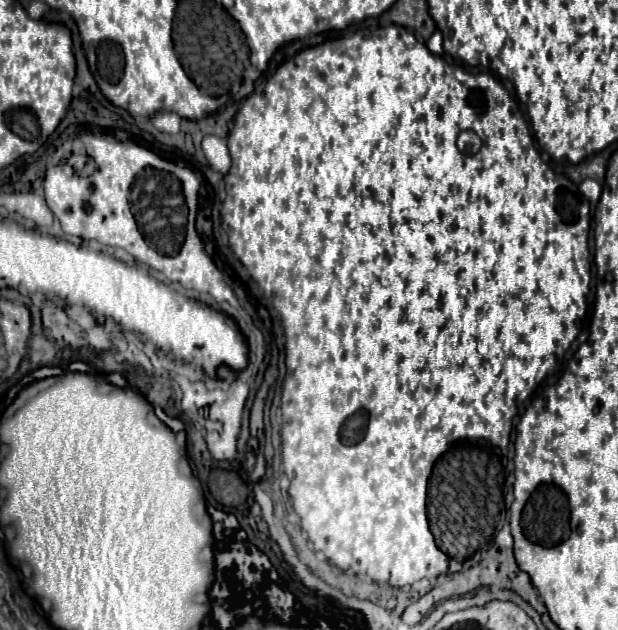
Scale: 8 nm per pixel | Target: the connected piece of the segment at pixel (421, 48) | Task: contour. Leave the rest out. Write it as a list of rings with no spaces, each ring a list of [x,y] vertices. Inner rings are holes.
[[[380,26],[378,29],[359,28],[344,38],[336,38],[330,42],[324,42],[322,46],[304,50],[296,54],[292,60],[282,64],[274,76],[268,78],[264,92],[250,96],[238,116],[236,116],[236,126],[228,136],[228,150],[232,156],[232,168],[226,174],[226,200],[222,206],[222,228],[226,228],[230,246],[238,260],[246,266],[250,276],[256,280],[256,284],[264,290],[264,296],[274,304],[276,312],[282,316],[284,324],[284,336],[286,336],[286,378],[284,378],[284,388],[282,388],[282,464],[284,472],[290,480],[290,498],[292,506],[300,518],[300,528],[308,534],[308,540],[316,552],[322,552],[332,566],[338,570],[346,572],[352,570],[356,576],[368,576],[374,582],[390,584],[394,588],[408,588],[423,578],[429,580],[438,578],[448,569],[448,558],[436,546],[434,536],[428,528],[428,518],[426,518],[426,492],[428,492],[428,478],[432,472],[434,462],[448,450],[458,440],[464,438],[482,438],[488,440],[492,446],[498,446],[502,454],[508,452],[508,442],[510,442],[510,432],[512,432],[512,420],[518,414],[518,406],[530,398],[530,394],[538,388],[538,384],[550,376],[556,374],[565,352],[570,348],[572,342],[577,338],[578,333],[584,325],[584,317],[588,311],[588,296],[591,282],[591,251],[588,250],[588,230],[590,230],[590,204],[584,198],[584,194],[574,186],[568,178],[556,176],[552,168],[540,158],[538,150],[534,148],[528,124],[524,116],[518,110],[518,104],[510,98],[506,88],[500,84],[500,80],[490,74],[490,72],[480,72],[480,74],[470,74],[458,64],[446,64],[442,56],[432,54],[422,42],[416,40],[412,32],[408,32],[402,26]],[[464,130],[474,130],[480,140],[482,148],[480,152],[466,156],[456,148],[456,138]],[[558,272],[564,272],[564,280],[552,280],[558,278]]]

